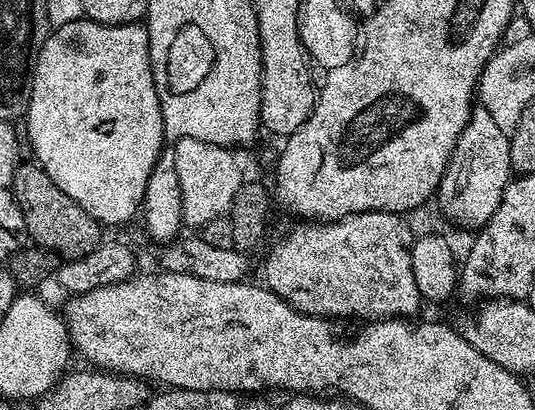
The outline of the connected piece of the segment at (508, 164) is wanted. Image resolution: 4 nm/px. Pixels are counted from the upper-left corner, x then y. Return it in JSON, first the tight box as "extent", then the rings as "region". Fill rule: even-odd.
{"extent":[435,104,514,228],"region":[[[480,104],[474,107],[435,195],[436,201],[441,201],[442,212],[451,221],[461,226],[480,228],[487,225],[491,216],[495,216],[514,173],[509,139],[486,109]]]}

